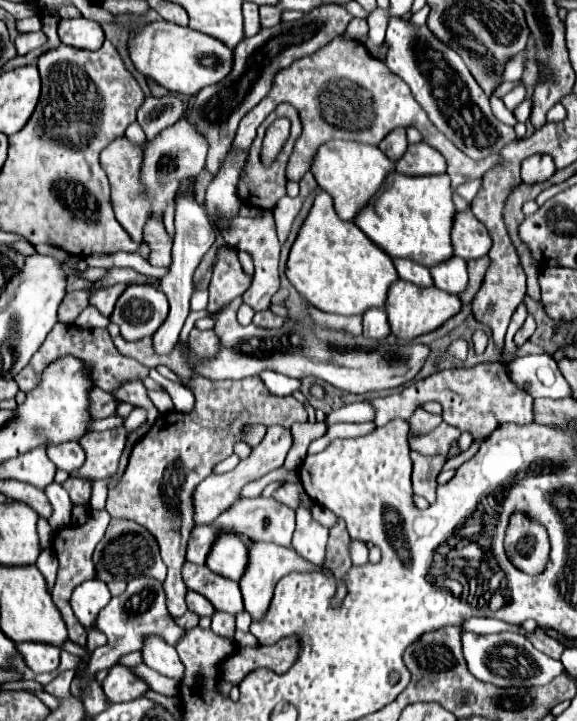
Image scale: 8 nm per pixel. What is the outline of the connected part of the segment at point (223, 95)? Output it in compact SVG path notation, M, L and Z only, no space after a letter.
M328 4L306 12L300 20L264 28L254 38L246 38L234 48L234 68L230 76L226 76L226 80L220 80L218 84L212 84L210 88L202 88L202 92L198 92L196 96L192 110L188 110L188 120L206 136L210 144L206 158L206 168L210 170L210 174L218 172L220 162L224 160L226 150L236 136L238 122L266 96L266 92L270 92L274 74L290 66L294 60L310 56L312 52L330 44L330 40L346 32L350 20L352 16L346 8Z

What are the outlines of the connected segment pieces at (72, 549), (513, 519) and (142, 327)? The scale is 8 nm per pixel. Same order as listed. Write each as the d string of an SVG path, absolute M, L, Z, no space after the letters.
M90 510L90 516L82 526L70 526L70 530L60 528L52 538L52 550L58 558L58 578L56 578L56 586L54 586L54 592L52 592L52 600L58 606L58 612L62 612L62 618L64 618L66 628L68 628L68 638L74 644L80 644L82 648L88 648L86 646L86 628L74 616L74 612L70 608L70 596L72 596L72 590L78 584L82 584L86 580L92 580L96 576L94 562L92 562L92 552L94 552L96 544L102 540L102 536L108 528L108 522L110 522L110 514L106 510Z
M516 512L514 516L510 516L504 548L506 556L518 570L530 576L544 572L550 554L548 534L542 524L530 520L526 514Z
M130 284L118 298L110 320L120 326L126 340L152 336L168 316L168 298L154 286Z

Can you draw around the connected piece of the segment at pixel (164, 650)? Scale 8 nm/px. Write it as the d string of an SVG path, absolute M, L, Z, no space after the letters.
M150 636L146 644L142 646L142 662L150 666L152 670L180 682L182 680L182 662L178 658L178 652L174 646L166 644L164 640L158 640L158 636Z

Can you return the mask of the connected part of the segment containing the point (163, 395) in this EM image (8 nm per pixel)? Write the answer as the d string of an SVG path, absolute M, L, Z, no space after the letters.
M148 390L148 398L152 400L152 404L154 404L162 414L174 410L172 400L170 400L170 396L168 396L166 390Z

